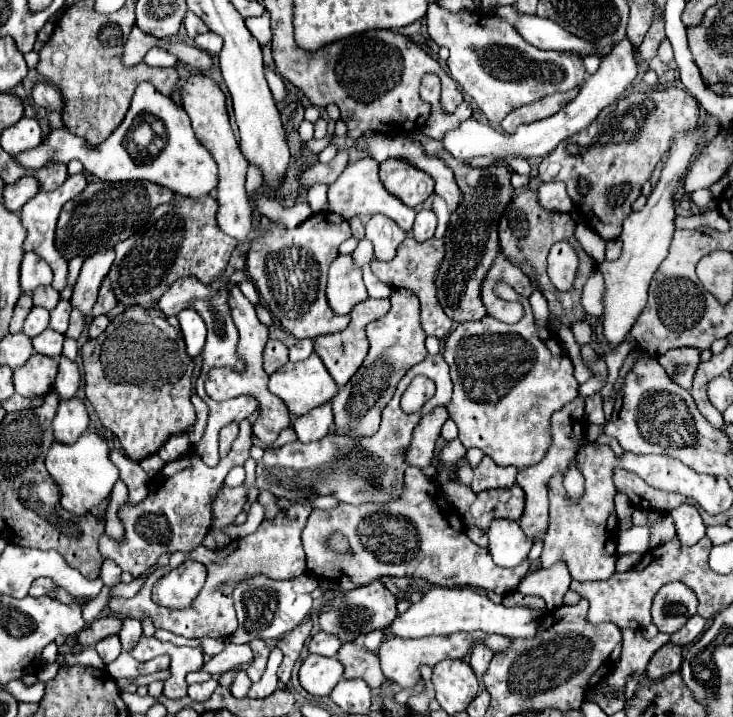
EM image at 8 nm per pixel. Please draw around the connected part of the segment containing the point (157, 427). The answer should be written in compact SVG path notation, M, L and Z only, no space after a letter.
M129 307L123 315L117 315L117 317L109 323L109 327L105 329L105 333L103 333L101 337L89 339L89 341L81 347L81 353L83 353L83 369L85 369L85 397L91 401L91 405L93 405L93 409L95 409L99 421L103 423L103 427L115 433L115 437L117 437L119 443L121 443L123 453L125 453L129 459L133 459L133 461L141 461L141 459L145 459L145 457L157 453L157 449L167 441L167 437L169 437L171 433L187 431L187 429L193 425L193 421L195 421L195 409L193 409L193 405L191 405L191 401L189 401L189 397L191 397L193 361L185 355L185 341L183 341L183 335L181 335L181 327L179 327L177 317L165 317L165 321L169 323L169 327L165 327L165 329L155 327L155 329L159 329L157 335L155 335L155 331L153 331L153 333L145 333L145 325L153 325L153 315L151 315L147 309L143 309L143 307Z

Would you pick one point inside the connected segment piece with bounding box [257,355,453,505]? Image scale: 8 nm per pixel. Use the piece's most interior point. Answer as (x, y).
(370, 468)

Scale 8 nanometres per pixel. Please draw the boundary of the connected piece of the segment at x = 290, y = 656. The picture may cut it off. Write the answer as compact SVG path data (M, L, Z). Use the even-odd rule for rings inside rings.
M307 619L303 625L297 625L291 633L283 635L283 637L277 641L277 647L283 651L283 663L279 665L277 675L279 675L279 679L281 679L283 683L289 681L291 671L293 671L293 665L295 665L295 661L299 659L299 653L301 653L305 641L307 641L311 629L313 629L313 621Z

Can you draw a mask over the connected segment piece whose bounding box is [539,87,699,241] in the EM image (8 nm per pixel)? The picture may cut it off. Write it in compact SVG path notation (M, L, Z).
M669 87L663 91L629 93L615 105L603 109L587 129L559 143L557 149L551 151L541 161L539 177L543 181L563 181L567 185L571 201L577 201L575 207L583 215L585 223L591 225L591 229L605 241L617 239L621 235L623 219L633 211L631 209L633 201L641 195L641 187L651 177L651 171L659 163L661 155L671 147L675 133L689 133L689 129L695 129L697 121L699 121L699 103L685 89Z

